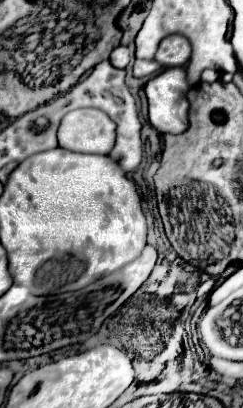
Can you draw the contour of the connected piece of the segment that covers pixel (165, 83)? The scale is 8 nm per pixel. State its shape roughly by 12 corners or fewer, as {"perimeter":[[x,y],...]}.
{"perimeter":[[182,67],[146,83],[148,117],[158,133],[188,129]]}

